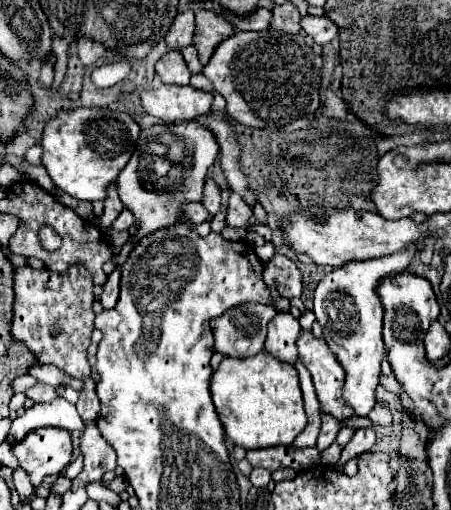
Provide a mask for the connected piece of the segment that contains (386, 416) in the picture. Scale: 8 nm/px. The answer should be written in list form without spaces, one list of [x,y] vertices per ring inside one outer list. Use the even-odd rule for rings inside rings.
[[[378,401],[376,407],[374,407],[374,425],[380,425],[380,427],[388,427],[392,423],[392,413],[388,411],[386,403]]]

